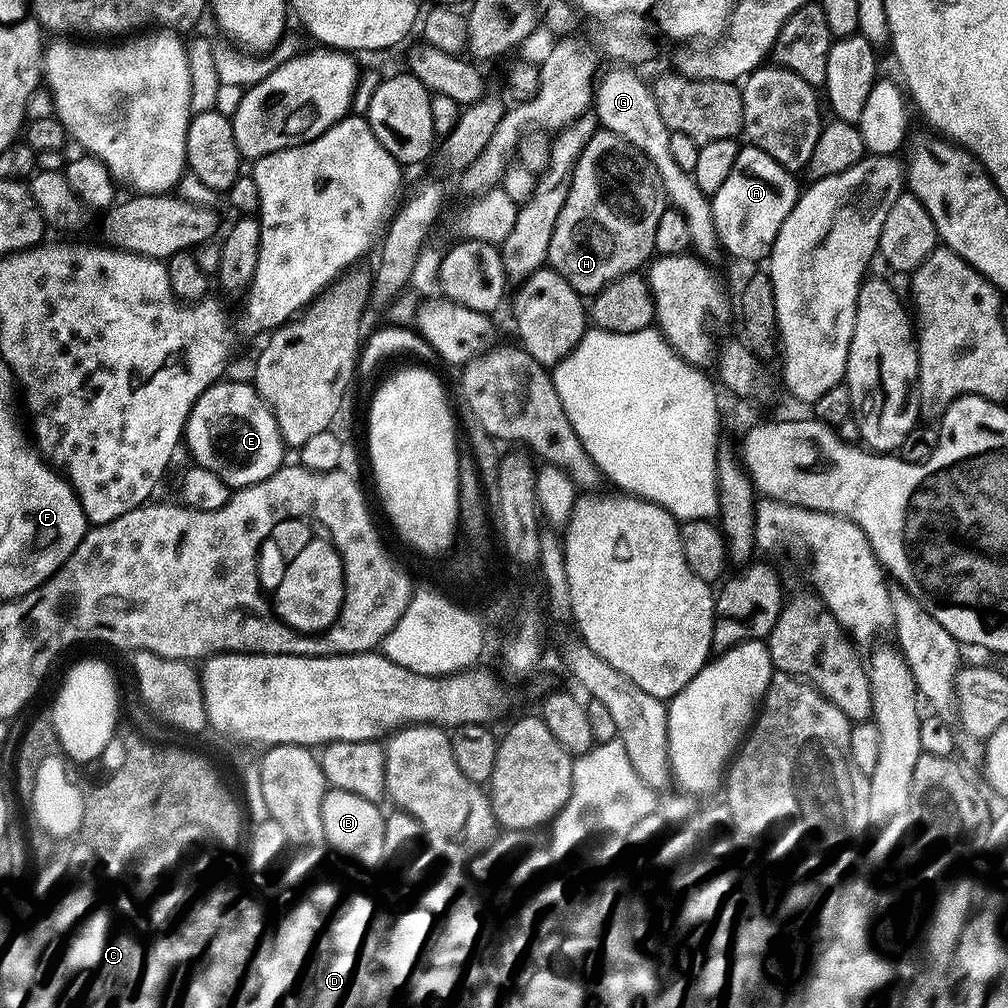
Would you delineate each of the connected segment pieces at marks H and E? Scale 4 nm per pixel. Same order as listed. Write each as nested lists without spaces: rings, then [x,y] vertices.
[[[598,130],[592,135],[590,142],[586,142],[586,146],[582,150],[582,154],[578,158],[578,162],[572,171],[572,178],[568,182],[566,202],[558,214],[558,222],[554,222],[554,235],[550,238],[548,264],[558,275],[566,278],[566,282],[570,282],[572,289],[580,293],[581,297],[591,298],[596,293],[601,292],[610,282],[614,282],[620,276],[625,276],[631,272],[643,269],[653,259],[654,253],[656,252],[656,247],[654,246],[654,229],[658,227],[658,218],[662,218],[665,207],[666,197],[664,187],[662,186],[660,175],[656,172],[655,166],[633,144],[628,144],[622,138],[615,136],[613,132]]]
[[[224,378],[211,384],[200,395],[198,402],[194,402],[184,427],[182,440],[186,448],[188,444],[193,458],[196,459],[193,461],[199,467],[218,474],[218,478],[222,478],[222,482],[226,482],[229,489],[235,490],[262,482],[266,478],[270,478],[270,474],[277,472],[285,463],[286,445],[278,430],[276,415],[266,406],[264,399],[256,393],[255,383],[243,384],[240,380],[228,379]]]

